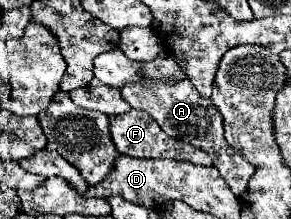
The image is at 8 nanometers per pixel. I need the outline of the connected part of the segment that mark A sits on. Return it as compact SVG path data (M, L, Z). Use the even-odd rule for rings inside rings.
M142 81L136 85L124 85L122 93L134 109L142 109L148 115L152 115L164 133L168 133L176 139L188 141L194 147L206 151L212 157L214 167L220 171L226 185L230 187L230 191L236 197L242 197L248 191L248 181L254 175L254 165L250 165L242 155L238 155L226 143L224 129L222 129L222 115L210 103L210 99L204 99L198 95L198 91L194 89L194 85L190 81L180 81L176 85L164 85L164 83L156 85L150 81Z

